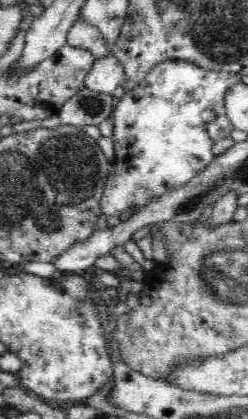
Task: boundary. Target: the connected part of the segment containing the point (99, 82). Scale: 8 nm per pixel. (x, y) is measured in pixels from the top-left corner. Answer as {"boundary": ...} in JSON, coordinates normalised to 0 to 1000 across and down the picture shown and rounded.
{"boundary":[[[456,126],[387,138],[379,160],[347,186],[347,210],[367,217],[452,227],[468,208],[496,196],[500,158]]]}

